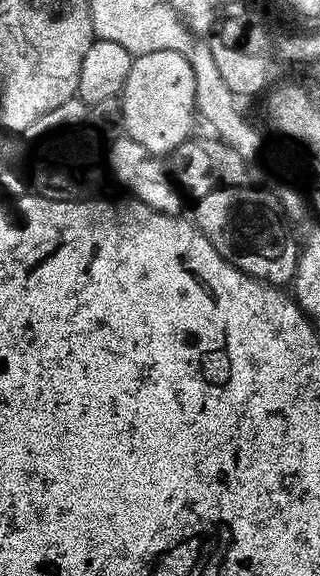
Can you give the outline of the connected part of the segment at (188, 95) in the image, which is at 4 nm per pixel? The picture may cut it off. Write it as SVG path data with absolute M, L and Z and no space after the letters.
M161 50L141 55L136 62L136 82L144 120L144 142L154 152L178 150L194 134L198 122L200 79L189 59L180 52Z

